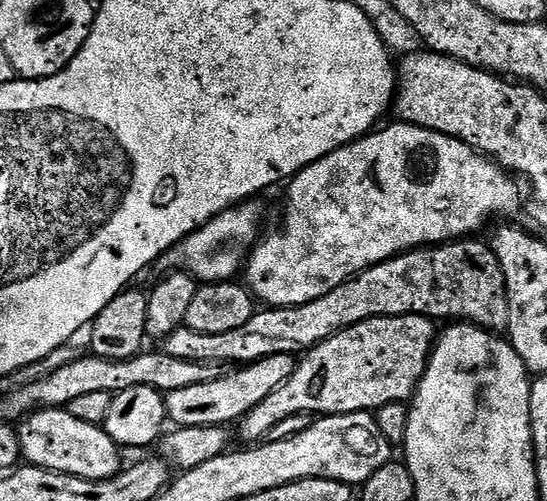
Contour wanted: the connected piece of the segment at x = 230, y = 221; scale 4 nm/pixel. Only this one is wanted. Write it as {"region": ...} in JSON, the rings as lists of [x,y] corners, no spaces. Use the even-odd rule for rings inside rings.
{"region":[[[242,201],[237,204],[236,207],[230,207],[229,210],[222,213],[222,215],[216,215],[211,221],[207,221],[203,226],[197,228],[197,230],[192,231],[187,238],[185,238],[181,243],[176,243],[174,247],[169,248],[160,259],[157,260],[155,267],[156,270],[161,270],[161,273],[184,273],[186,275],[193,276],[194,279],[200,281],[202,284],[207,283],[219,283],[222,281],[229,281],[234,278],[233,275],[242,270],[243,264],[248,260],[250,251],[253,250],[257,245],[257,240],[262,238],[263,230],[261,231],[261,207],[257,204],[257,201]]]}

